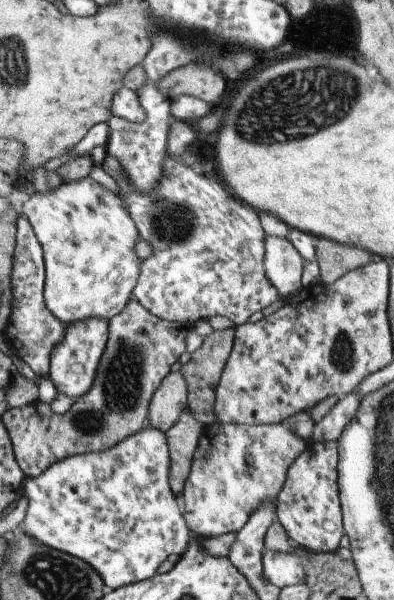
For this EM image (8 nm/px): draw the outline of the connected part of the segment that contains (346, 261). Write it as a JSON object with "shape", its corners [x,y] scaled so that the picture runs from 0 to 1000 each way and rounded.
{"shape":[[[807,397],[799,403],[799,425],[815,473],[845,472],[873,455],[942,435],[942,422],[931,417],[825,397]]]}

